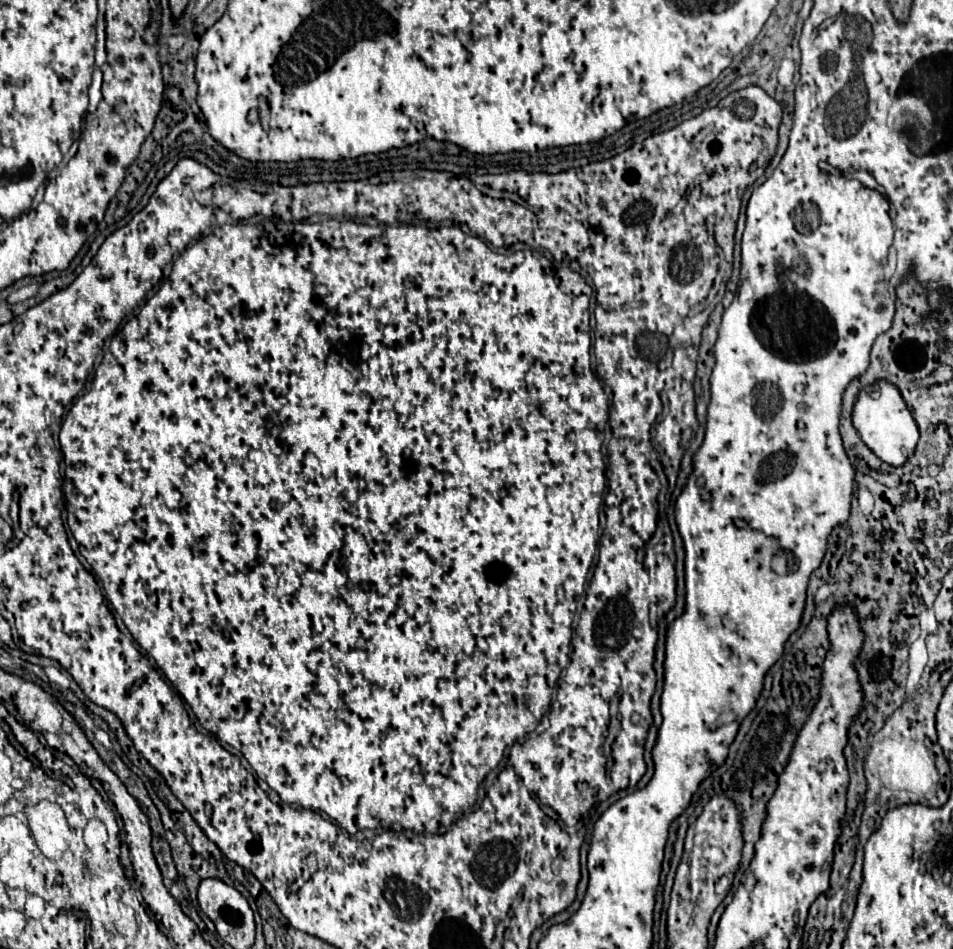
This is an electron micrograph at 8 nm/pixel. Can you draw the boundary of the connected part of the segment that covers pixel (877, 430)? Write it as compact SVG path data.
M876 380L868 388L860 390L860 396L856 398L854 410L852 410L852 424L862 436L864 444L886 464L902 466L908 456L912 456L914 446L918 442L918 426L904 404L904 398L900 396L900 390L888 382L888 380Z

